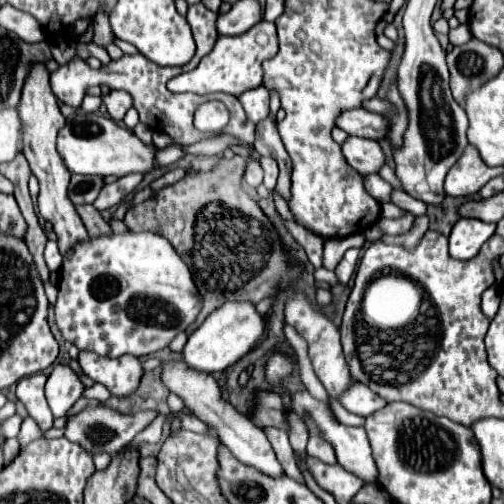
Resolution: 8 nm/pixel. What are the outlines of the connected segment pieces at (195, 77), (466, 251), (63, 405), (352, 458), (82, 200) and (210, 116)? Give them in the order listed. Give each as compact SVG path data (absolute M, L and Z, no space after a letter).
M259 21L255 27L245 31L243 35L225 37L221 35L215 43L215 47L201 59L201 63L187 73L181 73L173 77L167 87L173 93L197 93L197 95L209 95L209 93L231 93L239 97L241 93L255 89L263 81L263 67L261 63L265 59L275 57L279 51L275 23Z
M459 219L449 235L449 253L455 259L475 257L481 245L495 233L495 223L483 223L479 219Z
M53 365L45 383L45 397L55 417L65 415L83 395L85 385L69 365Z
M297 391L293 393L293 411L303 419L303 411L309 411L311 417L317 421L321 435L335 447L337 453L337 461L343 465L343 469L347 469L349 473L357 475L363 479L363 483L377 483L377 465L371 457L371 447L369 447L369 439L363 427L347 427L337 423L337 419L333 417L333 413L329 411L329 407L317 399L313 399L309 395L309 391Z
M71 175L67 197L71 199L73 205L93 203L95 197L99 195L101 187L103 187L101 177L77 177L77 175Z
M207 101L195 113L195 127L201 131L221 131L229 121L229 111L221 101Z

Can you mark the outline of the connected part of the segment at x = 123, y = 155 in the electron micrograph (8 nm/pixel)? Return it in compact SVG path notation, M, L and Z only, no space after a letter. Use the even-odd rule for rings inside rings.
M79 111L67 125L59 131L57 139L59 153L71 173L79 175L113 175L125 177L129 173L149 173L155 169L155 143L143 143L131 129L117 125L113 119L101 113L83 113Z

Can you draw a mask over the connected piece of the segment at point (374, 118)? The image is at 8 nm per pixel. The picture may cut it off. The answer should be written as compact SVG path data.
M365 109L343 111L337 119L337 127L347 131L349 135L373 141L385 141L389 137L389 119L385 115L371 113Z

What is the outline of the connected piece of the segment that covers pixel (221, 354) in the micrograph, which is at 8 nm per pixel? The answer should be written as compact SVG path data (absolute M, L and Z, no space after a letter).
M227 301L225 305L221 305L221 309L215 309L189 335L189 341L183 349L183 361L197 371L205 371L205 373L223 371L255 347L265 327L267 327L267 321L263 315L257 313L255 305L249 305L249 301Z

